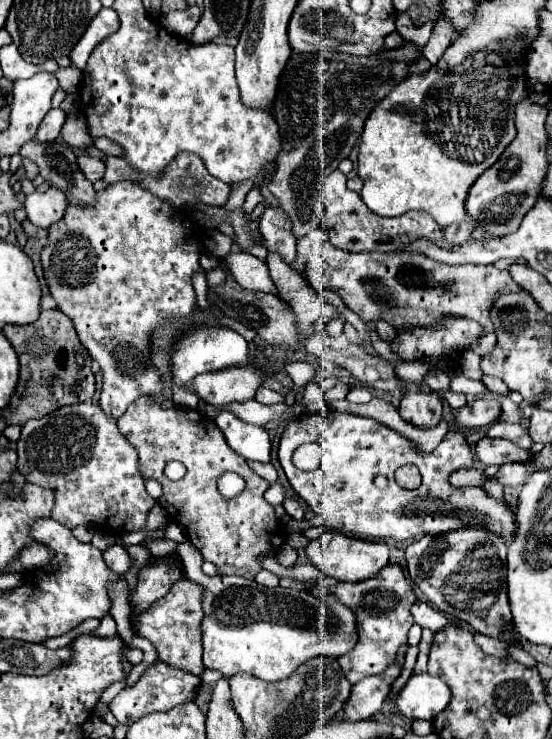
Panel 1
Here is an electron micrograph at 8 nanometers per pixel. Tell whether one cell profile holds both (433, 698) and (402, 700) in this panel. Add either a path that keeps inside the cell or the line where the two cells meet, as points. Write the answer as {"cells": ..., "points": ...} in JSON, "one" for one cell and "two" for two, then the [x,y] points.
{"cells":"one","points":[[417,698]]}

